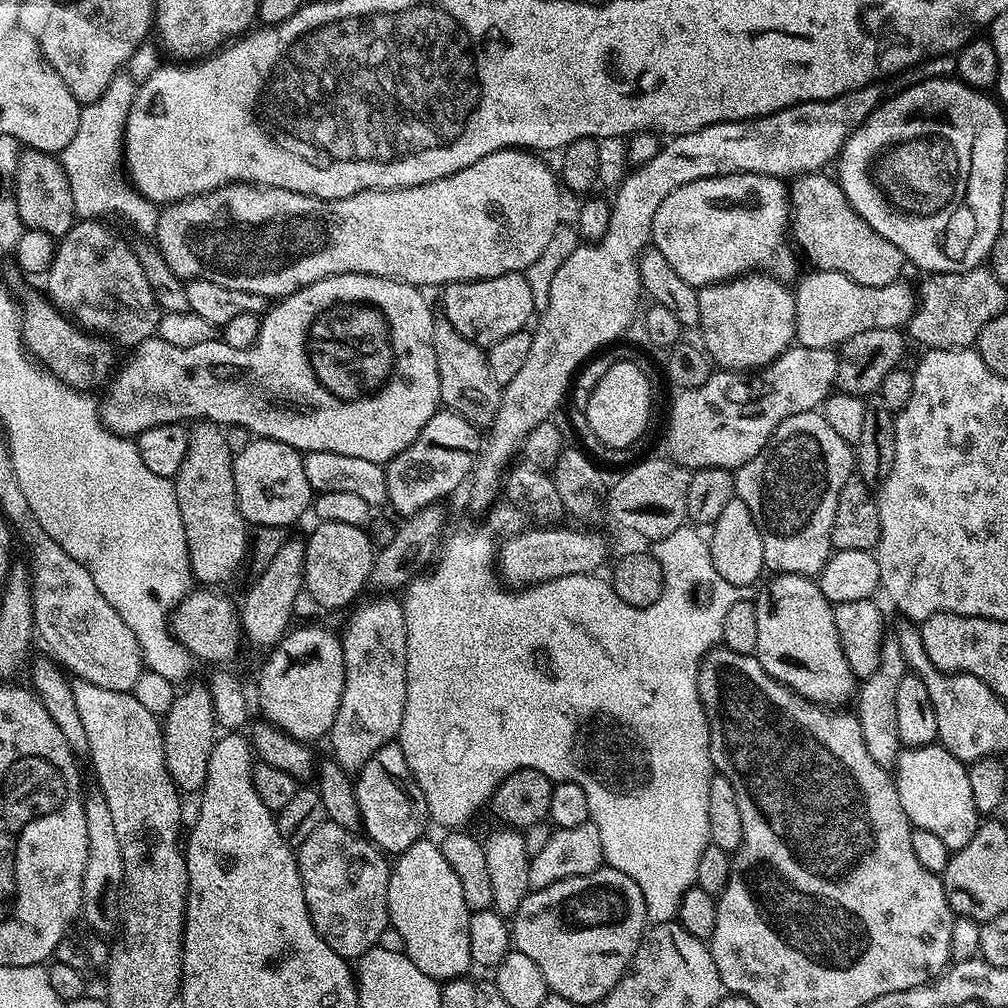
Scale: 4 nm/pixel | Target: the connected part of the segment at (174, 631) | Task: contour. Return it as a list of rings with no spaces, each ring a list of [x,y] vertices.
[[[210,588],[189,591],[169,612],[169,633],[175,643],[186,649],[197,660],[206,662],[228,662],[242,645],[237,605]]]

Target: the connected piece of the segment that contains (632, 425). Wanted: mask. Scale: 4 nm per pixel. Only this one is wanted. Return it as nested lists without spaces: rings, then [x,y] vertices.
[[[622,358],[602,378],[590,394],[590,402],[582,409],[588,428],[608,448],[628,448],[648,428],[652,416],[652,384],[648,376],[628,358]]]

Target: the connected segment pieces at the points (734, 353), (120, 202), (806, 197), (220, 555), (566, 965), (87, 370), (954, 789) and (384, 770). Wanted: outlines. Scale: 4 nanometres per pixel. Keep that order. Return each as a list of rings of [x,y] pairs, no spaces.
[[[745,274],[735,280],[718,284],[705,284],[699,289],[700,307],[699,335],[704,335],[702,347],[708,353],[713,365],[724,370],[755,370],[771,364],[779,356],[793,347],[796,339],[796,298],[791,287],[773,276]]]
[[[117,73],[107,90],[94,103],[81,109],[74,139],[58,153],[58,159],[70,183],[71,201],[79,219],[101,219],[104,214],[118,214],[126,218],[138,233],[150,238],[157,230],[159,207],[135,189],[118,184],[112,177],[122,160],[125,122],[137,87],[135,80],[127,73]]]
[[[823,171],[806,172],[795,177],[787,189],[790,240],[799,255],[803,259],[805,256],[813,269],[837,272],[864,286],[897,283],[908,268],[905,255],[858,215],[833,177],[831,180],[824,175],[828,174]]]
[[[196,422],[188,428],[188,449],[186,458],[174,478],[178,510],[182,510],[182,526],[186,530],[186,546],[192,567],[192,579],[200,586],[220,586],[224,584],[245,563],[248,554],[250,528],[240,513],[238,498],[234,490],[234,453],[226,446],[224,428],[219,424]]]
[[[601,866],[585,876],[566,878],[545,888],[529,891],[528,896],[522,898],[522,906],[518,906],[515,916],[511,917],[510,931],[515,951],[526,954],[526,958],[531,958],[538,970],[542,970],[549,992],[562,994],[577,1006],[584,1006],[599,1005],[604,997],[611,994],[614,986],[629,971],[632,957],[649,924],[646,898],[642,898],[638,882],[622,870]]]
[[[40,296],[23,301],[22,304],[20,335],[28,349],[28,355],[43,364],[62,383],[76,388],[79,392],[91,393],[96,390],[92,388],[98,387],[100,383],[103,385],[113,375],[112,363],[116,360],[112,353],[113,345],[99,335],[85,332],[65,313],[59,312],[51,300]]]
[[[939,743],[920,748],[909,747],[901,751],[894,769],[894,779],[909,824],[930,830],[930,834],[938,834],[938,838],[942,838],[950,850],[966,846],[966,842],[974,838],[982,816],[974,806],[965,761],[954,758],[954,754],[950,754]]]
[[[399,743],[381,746],[355,773],[354,783],[363,835],[381,852],[399,854],[425,839],[424,831],[430,828],[426,794],[422,794]]]

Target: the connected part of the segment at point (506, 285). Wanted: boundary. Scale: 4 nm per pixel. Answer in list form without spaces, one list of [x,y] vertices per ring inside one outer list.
[[[511,272],[489,280],[464,280],[461,284],[447,285],[443,292],[443,319],[450,321],[458,334],[481,346],[491,346],[506,338],[506,334],[525,331],[524,323],[534,316],[531,288],[524,274]]]

